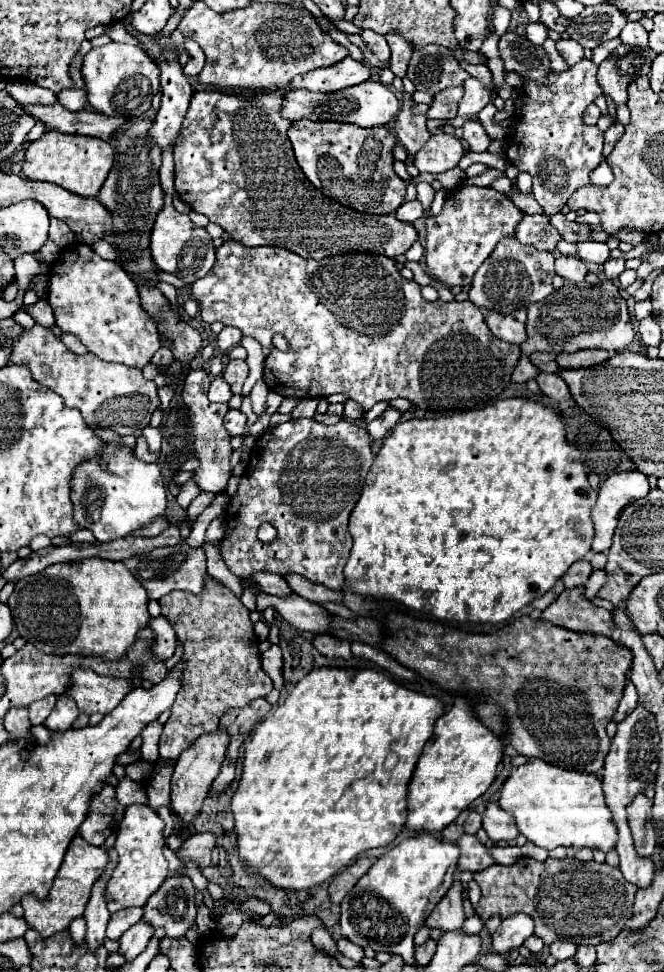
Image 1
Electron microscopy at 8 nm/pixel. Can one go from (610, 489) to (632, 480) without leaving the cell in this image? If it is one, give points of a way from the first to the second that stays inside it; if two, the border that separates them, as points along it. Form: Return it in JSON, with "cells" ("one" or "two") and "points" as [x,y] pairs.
{"cells":"one","points":[[621,490]]}

